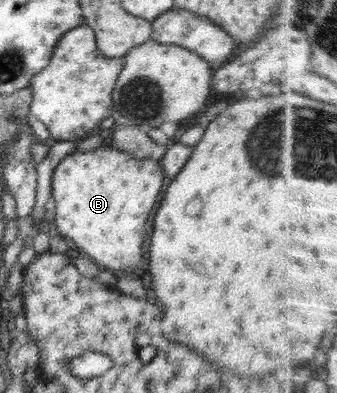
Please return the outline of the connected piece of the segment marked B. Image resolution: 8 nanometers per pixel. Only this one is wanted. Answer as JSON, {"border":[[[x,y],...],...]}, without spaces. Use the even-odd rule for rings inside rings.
{"border":[[[100,146],[86,152],[71,152],[67,154],[61,161],[57,164],[57,167],[52,171],[52,197],[55,199],[55,225],[57,226],[57,235],[66,239],[72,246],[75,252],[81,253],[83,255],[89,255],[90,259],[95,262],[101,269],[109,269],[115,271],[116,269],[125,270],[127,267],[135,269],[141,267],[144,263],[143,260],[143,242],[147,240],[147,219],[149,215],[153,213],[153,207],[155,207],[157,201],[163,197],[159,195],[161,193],[161,185],[163,185],[164,173],[162,170],[162,165],[160,162],[152,159],[135,159],[131,157],[129,153],[121,151],[120,149],[114,148],[113,146]]]}

